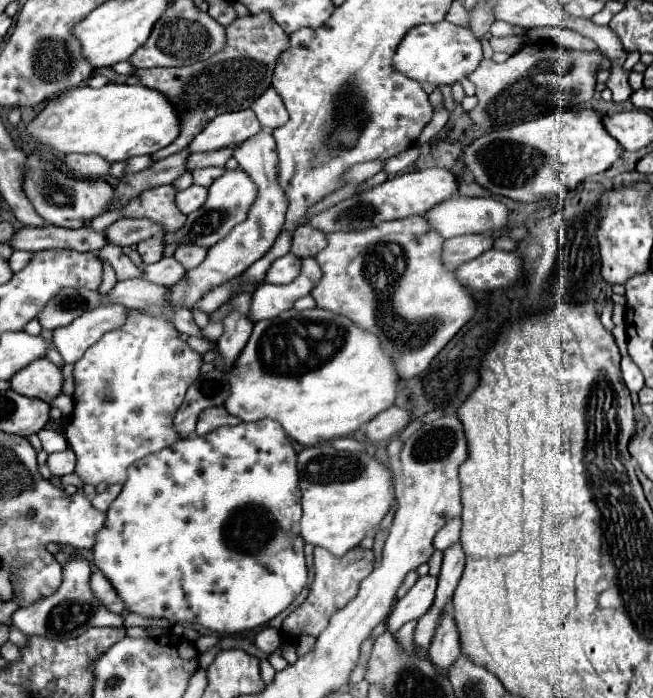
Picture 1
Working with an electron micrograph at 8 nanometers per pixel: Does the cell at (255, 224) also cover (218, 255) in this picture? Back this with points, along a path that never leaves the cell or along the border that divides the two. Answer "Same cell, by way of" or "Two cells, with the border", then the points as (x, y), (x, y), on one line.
Same cell, by way of (236, 234)

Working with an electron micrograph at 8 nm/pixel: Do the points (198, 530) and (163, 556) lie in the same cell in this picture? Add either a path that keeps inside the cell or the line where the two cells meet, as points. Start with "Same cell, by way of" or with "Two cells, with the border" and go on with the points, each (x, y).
Same cell, by way of (186, 540), (168, 558)

